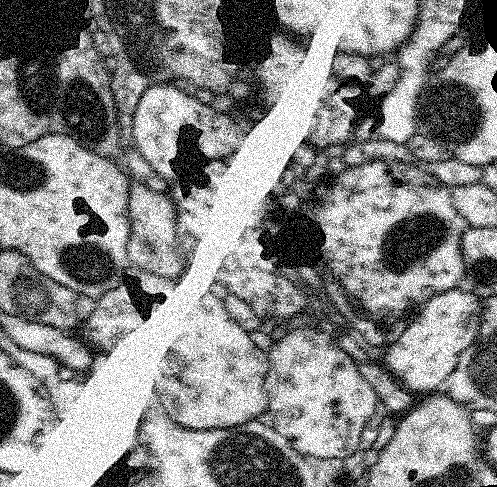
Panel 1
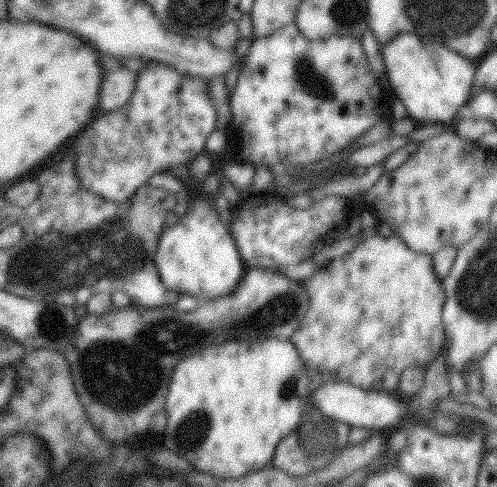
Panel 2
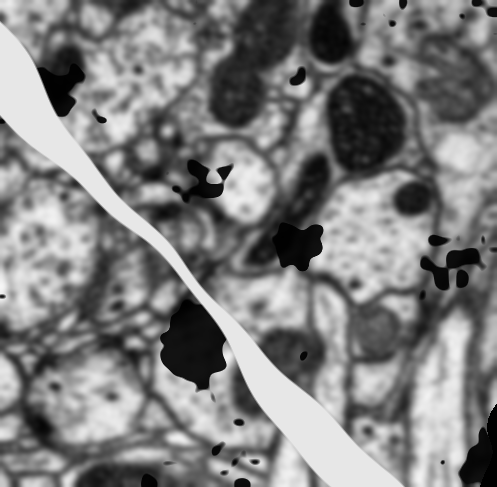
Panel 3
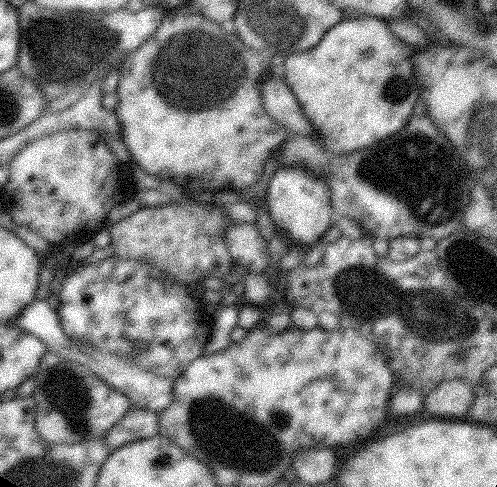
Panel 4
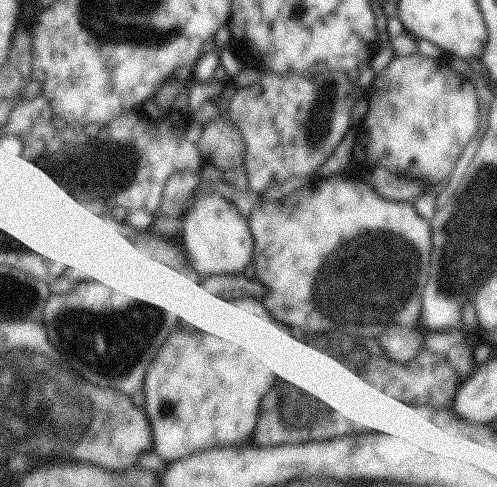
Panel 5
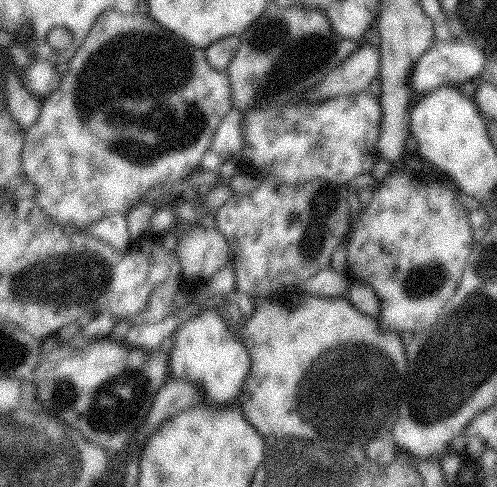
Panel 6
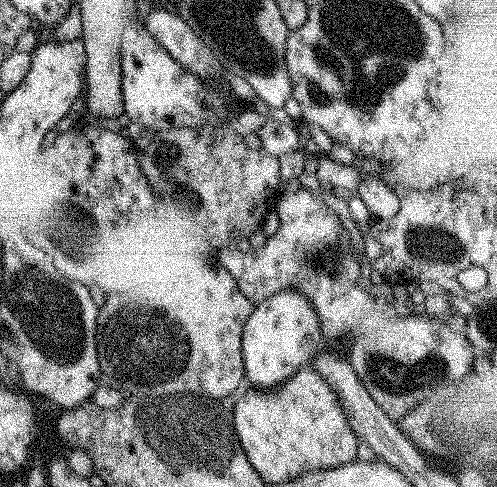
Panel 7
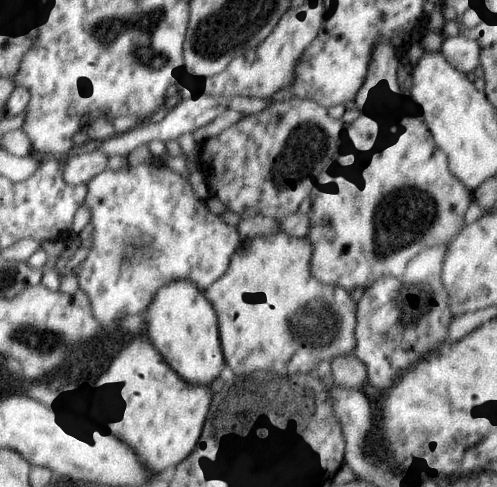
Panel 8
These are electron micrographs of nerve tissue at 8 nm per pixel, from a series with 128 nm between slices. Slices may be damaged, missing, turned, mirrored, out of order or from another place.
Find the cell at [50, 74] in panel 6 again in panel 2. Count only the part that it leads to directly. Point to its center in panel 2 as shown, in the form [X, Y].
[122, 84]

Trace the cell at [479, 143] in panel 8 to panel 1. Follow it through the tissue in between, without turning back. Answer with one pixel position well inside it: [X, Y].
[426, 354]

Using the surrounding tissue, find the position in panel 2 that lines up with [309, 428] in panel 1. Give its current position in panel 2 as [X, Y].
[471, 206]

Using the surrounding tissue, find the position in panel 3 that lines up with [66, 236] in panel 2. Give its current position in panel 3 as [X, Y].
[236, 38]

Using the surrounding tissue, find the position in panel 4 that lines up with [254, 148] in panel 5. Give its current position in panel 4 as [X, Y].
[225, 238]

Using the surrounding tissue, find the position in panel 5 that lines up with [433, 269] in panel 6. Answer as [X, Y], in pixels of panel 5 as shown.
[444, 148]

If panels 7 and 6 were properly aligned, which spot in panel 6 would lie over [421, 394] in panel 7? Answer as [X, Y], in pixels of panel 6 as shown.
[72, 428]

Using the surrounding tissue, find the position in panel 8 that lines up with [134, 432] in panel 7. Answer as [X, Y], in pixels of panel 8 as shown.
[317, 414]

